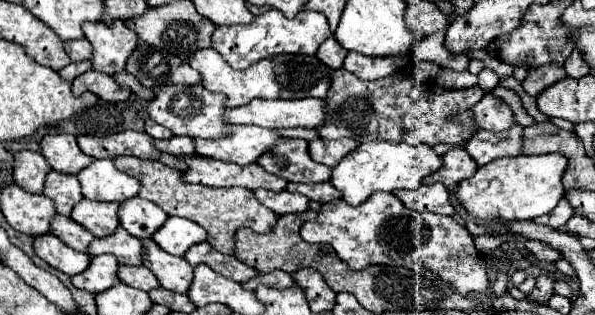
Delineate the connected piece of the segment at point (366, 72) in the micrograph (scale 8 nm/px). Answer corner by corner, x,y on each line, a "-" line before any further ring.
347,53
343,67
357,75
359,79
365,81
377,81
383,77
393,75
397,69
401,69
403,59
395,57
395,59
375,59
375,57
367,57
367,55
359,55
359,53

